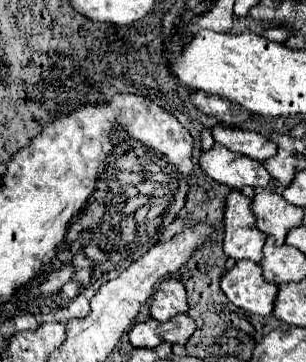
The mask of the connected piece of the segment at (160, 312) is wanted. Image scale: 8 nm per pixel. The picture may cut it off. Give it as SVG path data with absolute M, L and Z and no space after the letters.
M165 279L153 295L151 317L165 323L177 313L187 313L185 285L181 285L181 281L177 279Z

